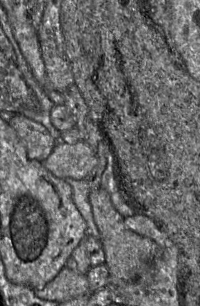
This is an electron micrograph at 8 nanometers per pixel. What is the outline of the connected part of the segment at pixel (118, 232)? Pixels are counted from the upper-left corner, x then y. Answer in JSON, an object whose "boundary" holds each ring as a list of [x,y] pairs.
{"boundary":[[[102,187],[89,193],[94,221],[99,231],[99,240],[105,252],[105,265],[111,278],[129,280],[135,278],[141,269],[152,261],[161,248],[151,239],[129,230],[124,223],[124,217],[114,208],[109,193]]]}

